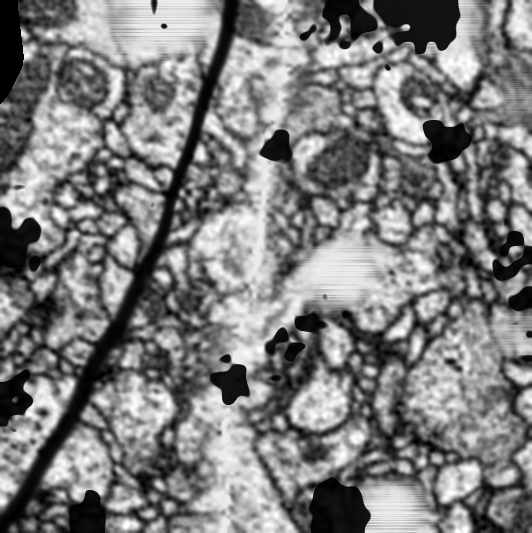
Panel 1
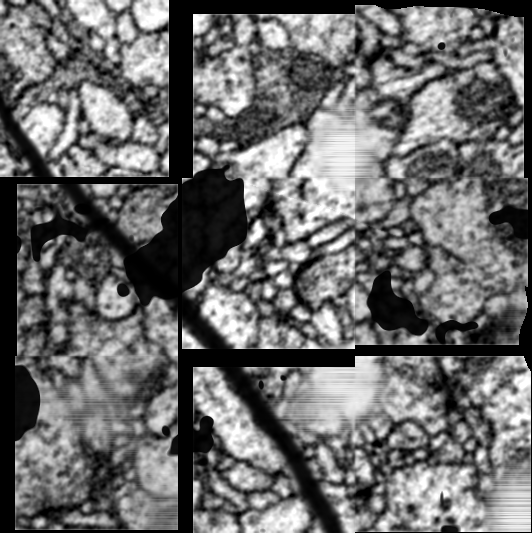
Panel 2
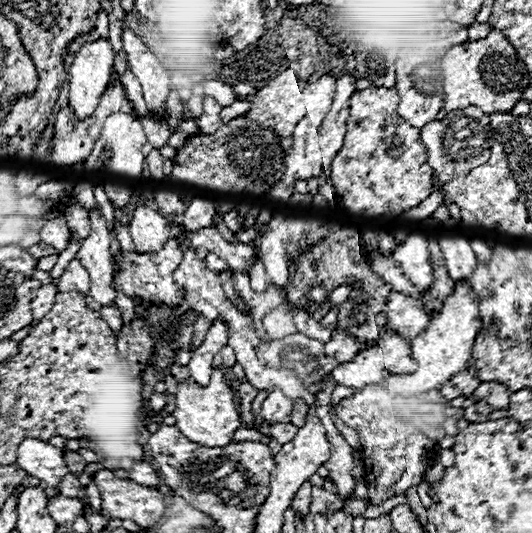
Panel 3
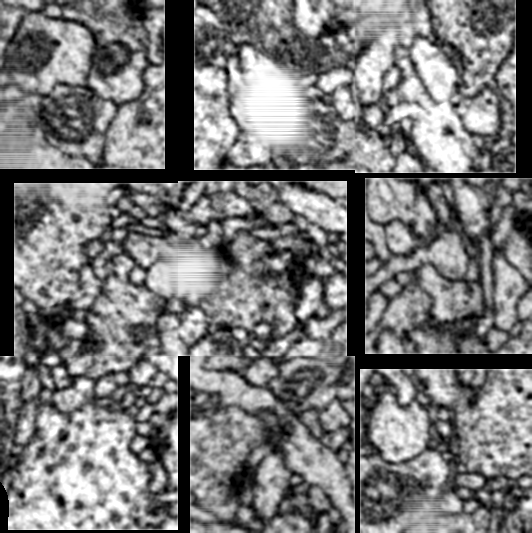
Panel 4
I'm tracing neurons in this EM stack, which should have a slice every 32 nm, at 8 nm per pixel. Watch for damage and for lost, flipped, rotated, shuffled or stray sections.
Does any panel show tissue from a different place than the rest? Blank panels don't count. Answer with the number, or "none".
none

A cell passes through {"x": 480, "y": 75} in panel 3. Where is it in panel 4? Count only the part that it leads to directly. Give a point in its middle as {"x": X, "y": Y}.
{"x": 46, "y": 52}

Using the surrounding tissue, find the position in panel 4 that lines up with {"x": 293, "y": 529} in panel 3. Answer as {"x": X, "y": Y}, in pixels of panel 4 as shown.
{"x": 331, "y": 532}

